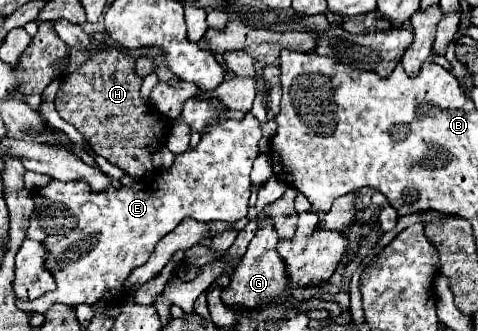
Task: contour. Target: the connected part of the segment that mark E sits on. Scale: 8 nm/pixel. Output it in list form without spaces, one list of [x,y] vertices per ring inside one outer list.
[[[247,112],[241,120],[229,120],[223,124],[213,124],[205,130],[205,136],[195,148],[189,148],[185,154],[177,156],[173,166],[167,172],[151,172],[135,182],[135,186],[114,188],[110,186],[103,192],[93,192],[87,182],[51,182],[45,188],[39,188],[35,196],[35,212],[27,230],[27,238],[41,242],[49,250],[45,262],[47,270],[57,282],[57,290],[45,294],[33,301],[16,300],[17,307],[27,314],[43,314],[53,302],[63,302],[69,306],[93,304],[101,298],[115,302],[121,294],[121,284],[131,274],[133,268],[147,262],[155,244],[169,234],[183,218],[191,216],[195,220],[225,220],[237,222],[247,216],[251,182],[249,172],[253,160],[259,156],[259,140],[263,138],[261,124]]]

